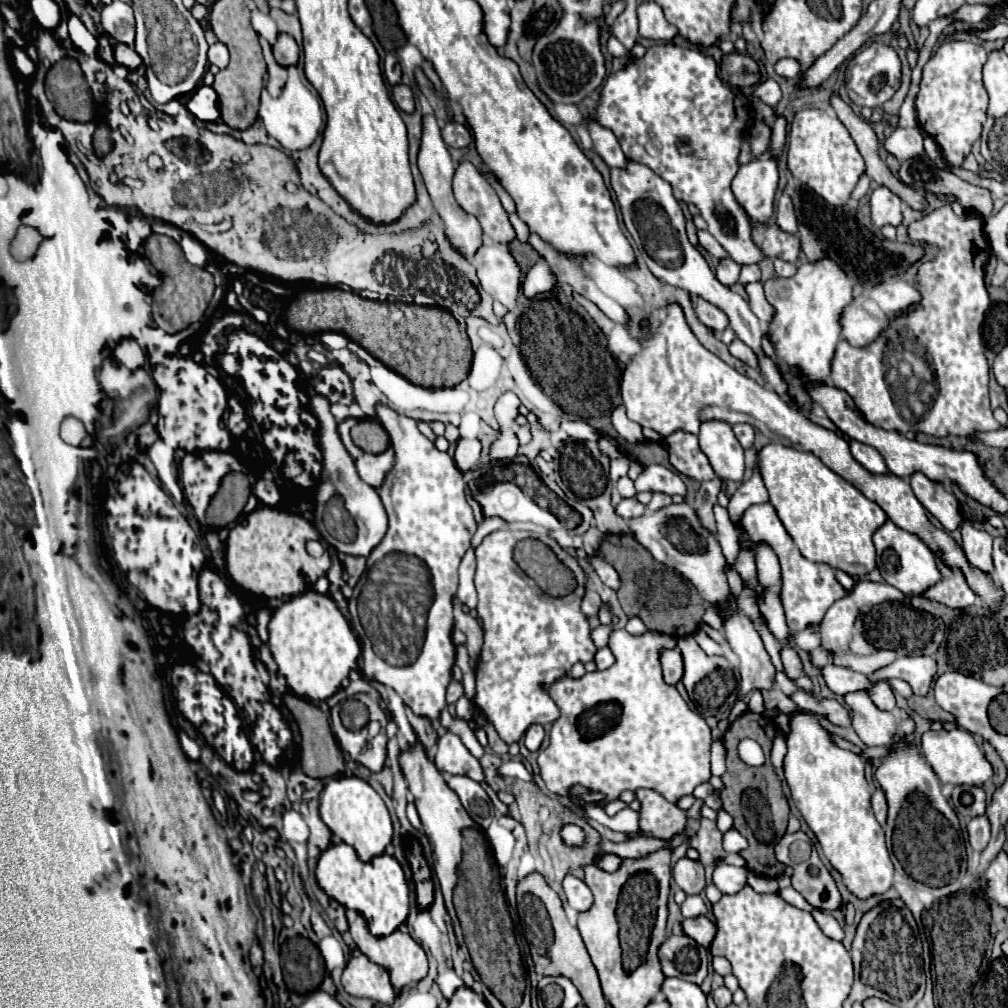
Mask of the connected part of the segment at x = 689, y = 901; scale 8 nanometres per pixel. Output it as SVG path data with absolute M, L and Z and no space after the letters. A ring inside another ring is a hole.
M688 896L682 904L682 916L684 918L698 918L698 916L706 916L708 914L708 906L702 900L702 896Z

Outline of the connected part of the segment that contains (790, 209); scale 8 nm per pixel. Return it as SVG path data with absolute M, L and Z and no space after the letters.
M782 194L780 196L776 216L778 216L778 226L782 230L796 232L796 212L794 212L794 206L792 206L792 200L790 200L788 194Z

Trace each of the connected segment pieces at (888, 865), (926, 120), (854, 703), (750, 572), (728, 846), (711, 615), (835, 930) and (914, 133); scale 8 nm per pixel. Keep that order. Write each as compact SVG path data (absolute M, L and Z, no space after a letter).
M796 712L790 716L786 744L788 754L784 758L784 776L792 800L816 834L824 856L844 876L844 882L854 896L868 898L874 892L886 892L892 886L894 864L884 842L884 830L876 822L870 806L864 760L850 750L838 748L832 734L812 712Z
M952 40L942 42L924 66L924 78L916 98L918 122L940 144L944 156L954 168L962 166L972 144L982 132L982 124L986 122L988 94L982 84L984 62L986 50L980 44L968 40Z
M868 692L846 694L846 704L852 710L852 726L866 746L886 746L898 728L892 724L892 714L874 706Z
M754 548L752 550L740 550L738 554L738 560L736 560L736 570L740 572L742 580L752 588L756 590L758 594L762 592L758 580L756 580L756 562L754 562Z
M728 830L724 834L724 850L726 852L742 852L746 846L748 846L748 842L738 830Z
M708 606L706 612L704 612L704 616L700 618L700 622L702 622L702 624L708 624L708 626L712 626L712 628L716 628L716 630L722 630L722 618L720 618L716 606Z
M814 908L814 910L812 910L812 916L816 918L816 922L820 924L820 928L822 928L822 932L824 932L826 936L830 936L830 938L834 938L834 940L842 940L842 938L844 938L842 928L838 926L838 922L836 922L830 914Z
M898 128L886 140L884 148L898 160L910 160L914 156L926 156L920 128Z

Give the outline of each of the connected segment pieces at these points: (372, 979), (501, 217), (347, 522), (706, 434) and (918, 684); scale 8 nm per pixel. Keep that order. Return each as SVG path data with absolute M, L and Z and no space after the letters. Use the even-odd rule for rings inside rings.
M356 952L344 968L342 986L348 994L358 998L372 998L380 1004L392 1004L396 994L392 990L388 972Z
M460 162L456 168L454 196L468 214L478 218L484 234L494 242L508 246L516 238L508 214L502 208L494 188L470 162Z
M310 392L310 408L320 424L318 440L320 440L320 448L322 448L322 480L316 488L318 514L324 508L324 504L328 502L326 510L324 510L324 518L322 518L322 524L324 524L322 538L330 546L338 548L344 554L368 556L372 552L372 548L378 546L382 536L386 534L386 528L388 528L386 510L382 506L378 492L360 480L354 460L346 452L342 438L338 436L338 422L334 420L334 416L330 412L330 400L318 392Z
M704 422L698 438L702 452L708 456L714 472L722 480L740 482L744 478L744 450L728 422Z
M906 656L874 672L872 680L902 678L911 686L913 694L925 696L930 690L930 678L934 680L934 674L936 674L936 660L932 656Z

